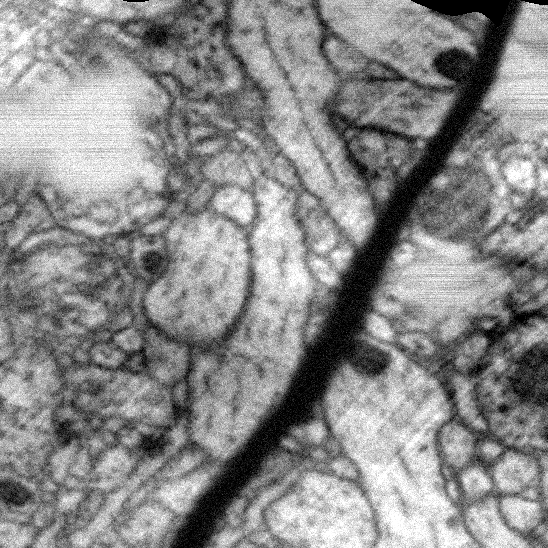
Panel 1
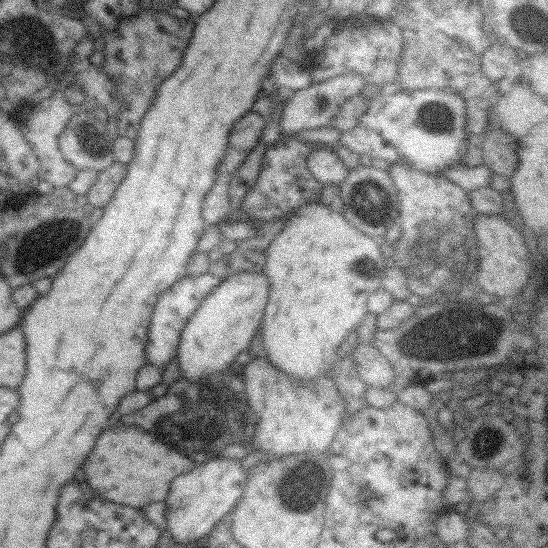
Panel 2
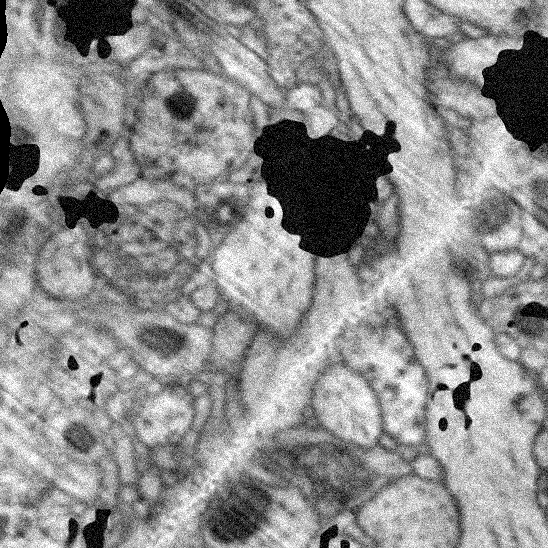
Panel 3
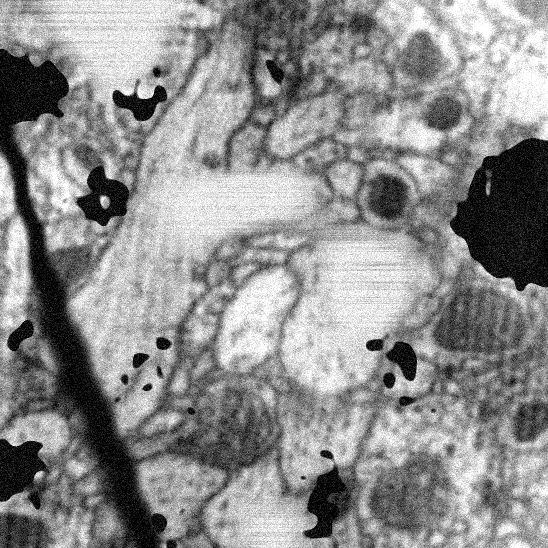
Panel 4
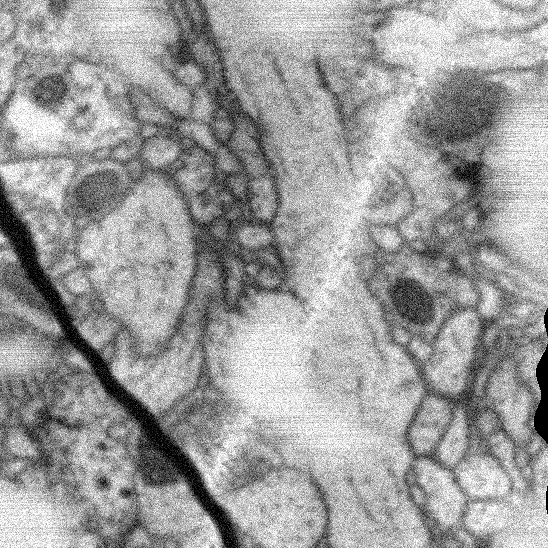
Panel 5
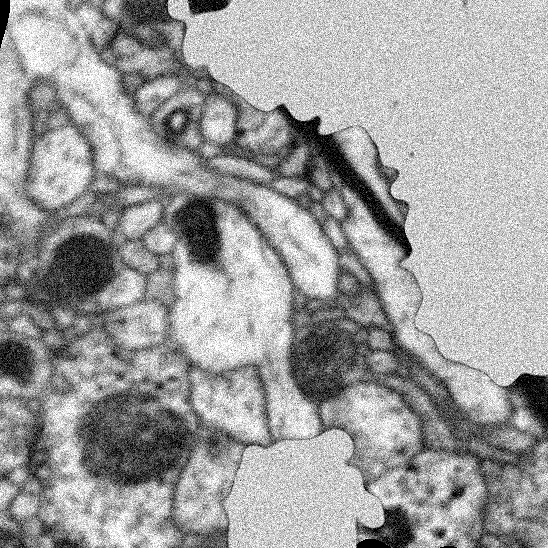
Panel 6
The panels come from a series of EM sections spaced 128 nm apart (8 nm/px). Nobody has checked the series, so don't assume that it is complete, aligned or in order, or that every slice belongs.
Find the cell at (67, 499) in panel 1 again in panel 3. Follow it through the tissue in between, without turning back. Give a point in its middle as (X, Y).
(166, 418)

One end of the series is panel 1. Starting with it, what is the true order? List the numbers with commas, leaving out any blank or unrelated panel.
1, 3, 5, 2, 4, 6

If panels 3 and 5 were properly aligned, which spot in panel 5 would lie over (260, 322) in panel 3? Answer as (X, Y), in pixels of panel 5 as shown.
(136, 303)

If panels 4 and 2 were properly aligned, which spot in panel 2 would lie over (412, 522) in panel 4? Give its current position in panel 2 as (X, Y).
(376, 523)

